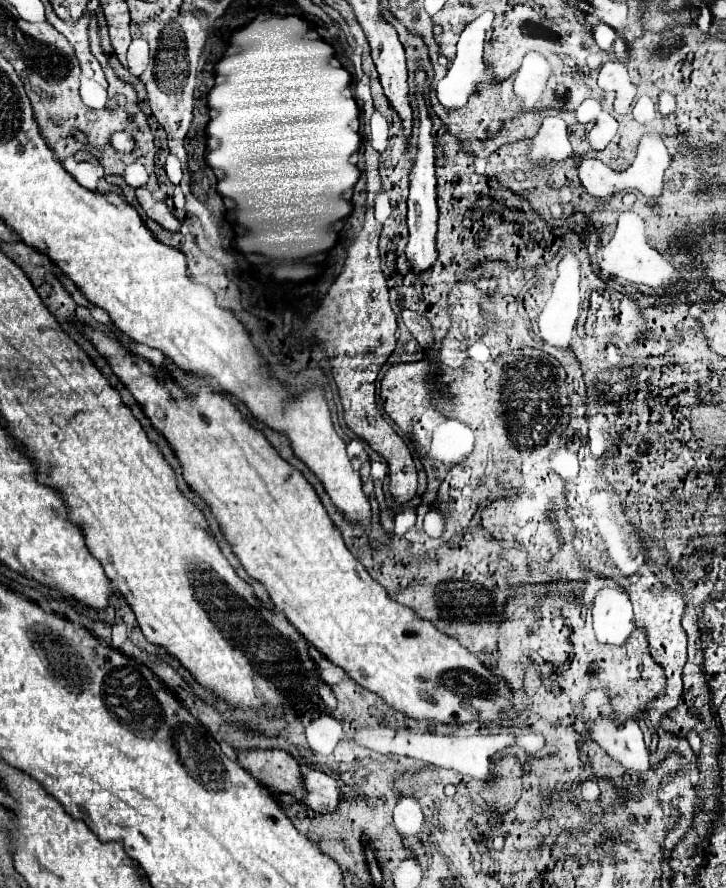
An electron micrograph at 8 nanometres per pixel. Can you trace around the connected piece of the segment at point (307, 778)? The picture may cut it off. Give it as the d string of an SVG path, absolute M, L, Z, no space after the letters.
M309 765L301 767L301 777L305 787L301 803L317 813L333 813L339 805L339 795L343 793L337 781Z

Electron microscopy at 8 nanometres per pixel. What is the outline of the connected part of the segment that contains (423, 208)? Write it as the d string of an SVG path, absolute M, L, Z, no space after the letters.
M419 95L419 151L415 157L415 165L411 169L411 189L409 189L409 215L407 215L407 227L409 227L409 241L405 245L405 255L409 261L409 267L415 275L421 275L423 271L431 269L431 265L437 261L437 247L435 247L435 235L437 235L437 189L435 189L435 147L431 137L431 119L427 115L427 107L423 103L423 97Z

